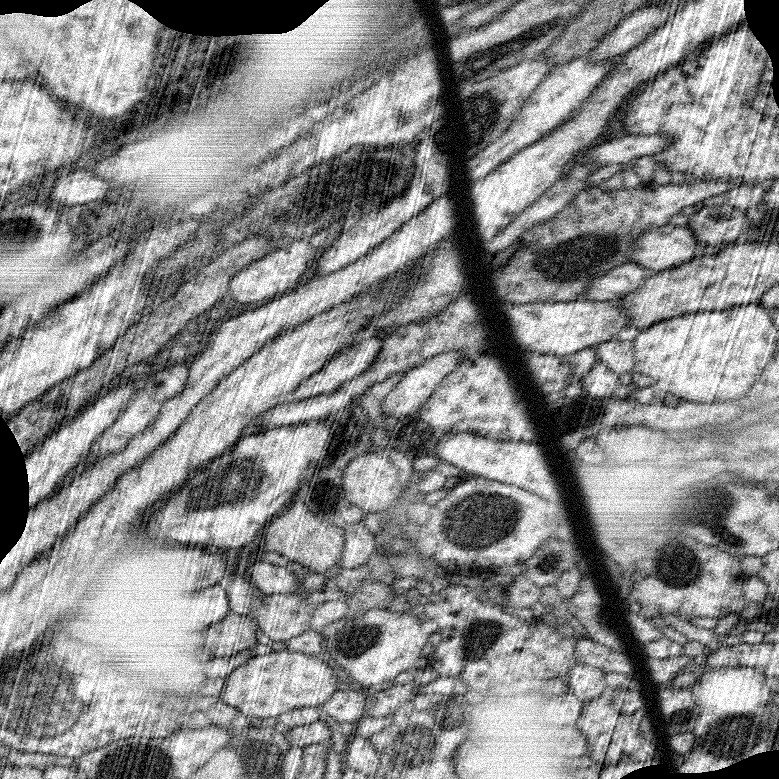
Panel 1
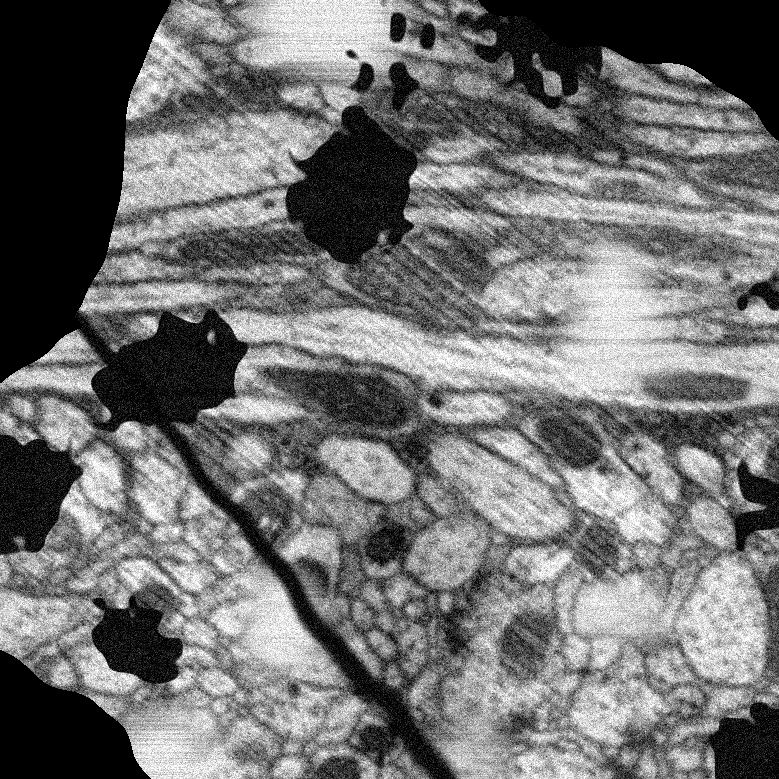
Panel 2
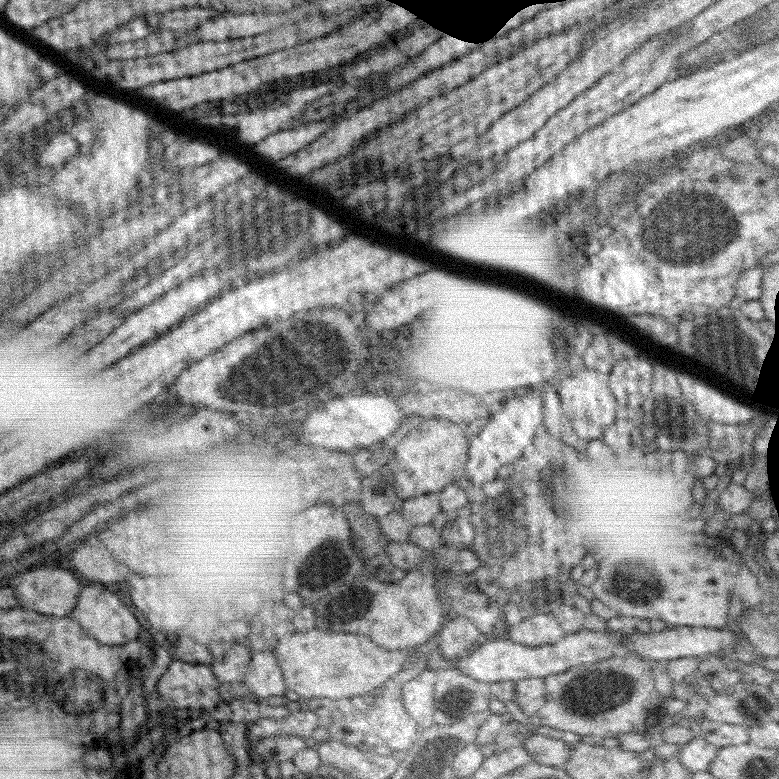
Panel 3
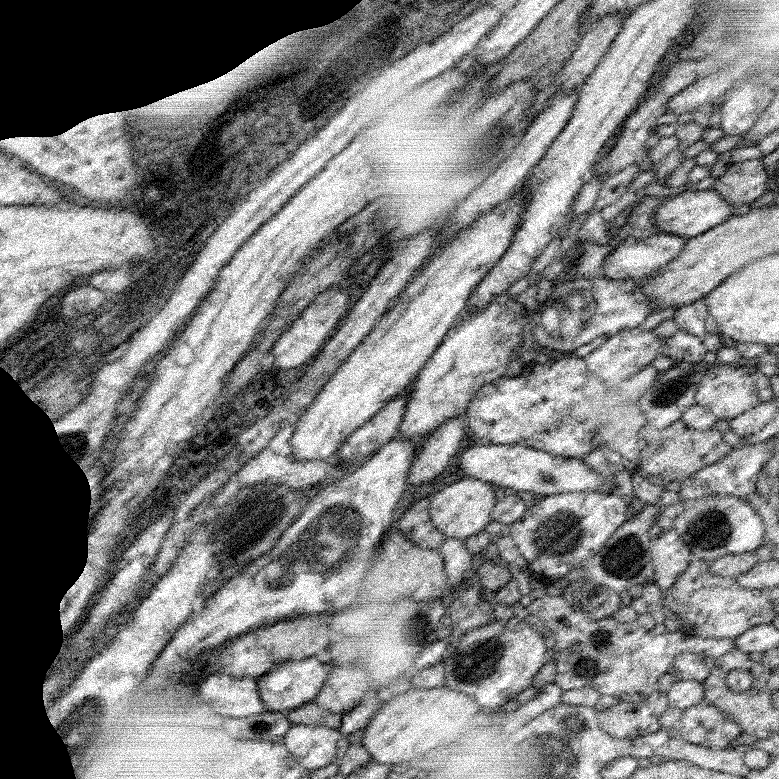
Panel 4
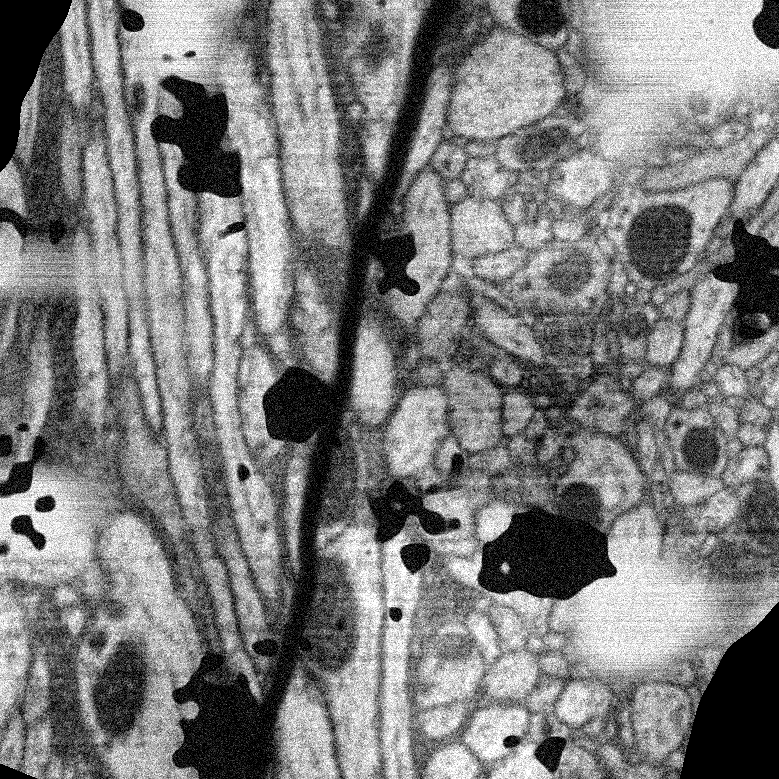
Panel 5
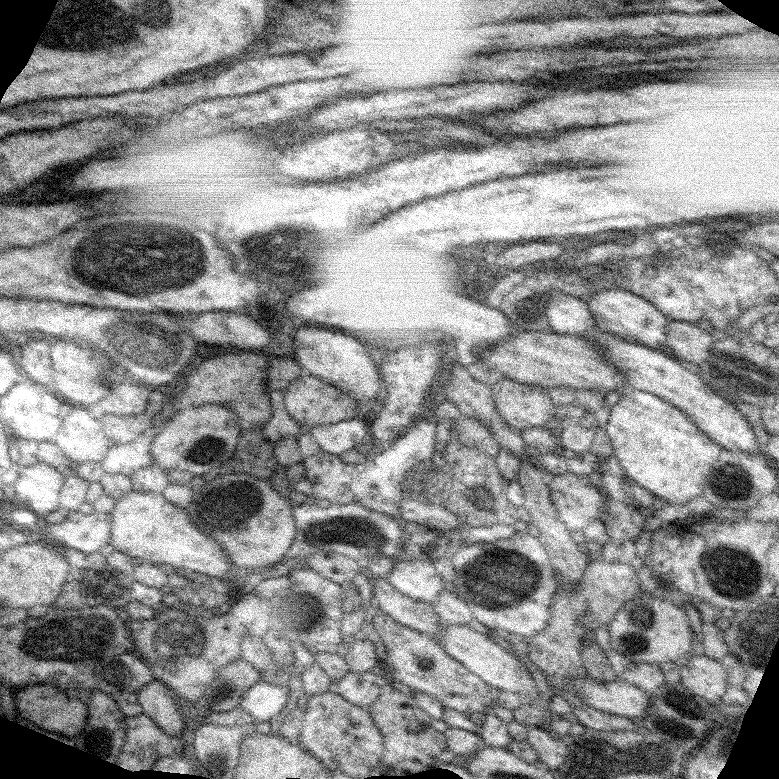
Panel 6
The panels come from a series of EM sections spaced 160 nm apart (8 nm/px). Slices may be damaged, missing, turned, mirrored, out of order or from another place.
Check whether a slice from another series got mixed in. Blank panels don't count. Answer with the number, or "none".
none

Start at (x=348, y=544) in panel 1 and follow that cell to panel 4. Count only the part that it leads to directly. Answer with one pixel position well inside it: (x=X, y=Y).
(x=457, y=561)

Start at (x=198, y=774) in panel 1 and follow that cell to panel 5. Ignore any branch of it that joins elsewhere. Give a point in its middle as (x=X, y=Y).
(x=662, y=713)

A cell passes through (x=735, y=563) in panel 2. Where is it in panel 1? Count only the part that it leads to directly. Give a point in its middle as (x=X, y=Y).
(x=711, y=358)

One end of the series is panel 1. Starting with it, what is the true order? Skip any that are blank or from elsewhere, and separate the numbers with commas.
1, 4, 6, 5, 3, 2

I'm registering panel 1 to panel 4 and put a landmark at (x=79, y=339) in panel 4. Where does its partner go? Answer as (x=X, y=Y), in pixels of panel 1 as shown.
(x=44, y=233)

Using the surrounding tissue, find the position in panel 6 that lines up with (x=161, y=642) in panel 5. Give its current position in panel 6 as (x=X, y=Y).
(x=118, y=56)

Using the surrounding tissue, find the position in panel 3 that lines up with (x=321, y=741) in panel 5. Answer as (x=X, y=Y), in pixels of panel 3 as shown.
(x=41, y=465)

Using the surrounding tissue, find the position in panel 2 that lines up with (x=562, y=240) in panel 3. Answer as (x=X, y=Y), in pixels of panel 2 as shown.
(x=712, y=415)

